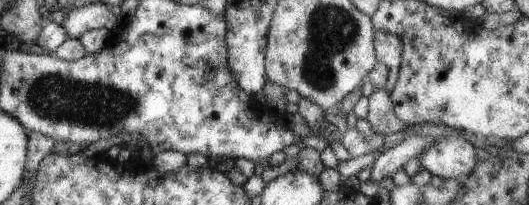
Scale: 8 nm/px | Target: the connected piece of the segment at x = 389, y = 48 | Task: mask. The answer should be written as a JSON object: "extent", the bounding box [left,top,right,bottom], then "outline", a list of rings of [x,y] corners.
{"extent":[374,30,402,94],"outline":[[[374,30],[375,59],[385,64],[389,69],[389,75],[384,85],[384,90],[389,94],[394,88],[395,80],[398,76],[398,69],[401,63],[402,43],[399,36],[384,32],[383,30]]]}

